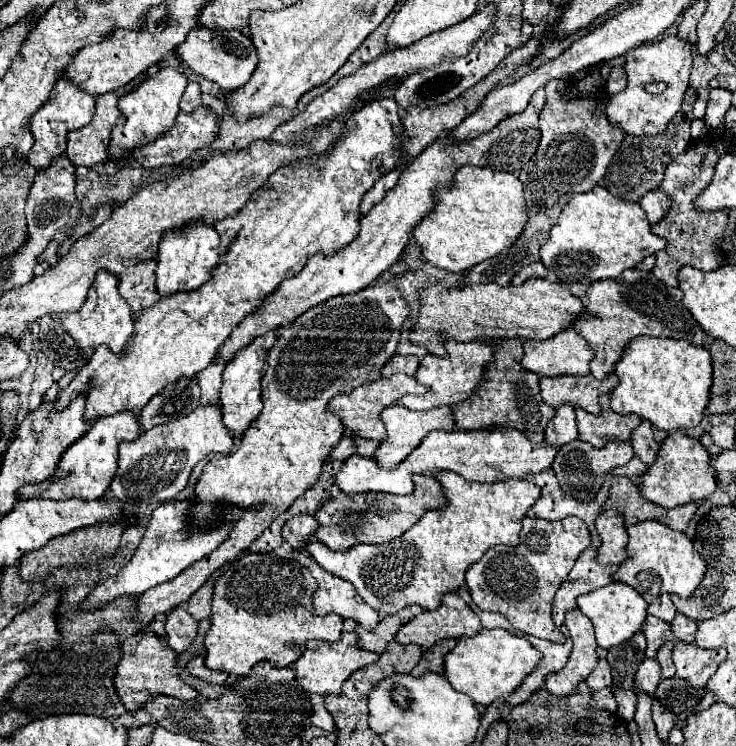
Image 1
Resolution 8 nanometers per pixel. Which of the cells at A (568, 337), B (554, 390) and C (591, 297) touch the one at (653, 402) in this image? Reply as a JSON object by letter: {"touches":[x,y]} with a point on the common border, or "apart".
{"A":"apart","B":{"touches":[617,381]},"C":{"touches":[657,337]}}

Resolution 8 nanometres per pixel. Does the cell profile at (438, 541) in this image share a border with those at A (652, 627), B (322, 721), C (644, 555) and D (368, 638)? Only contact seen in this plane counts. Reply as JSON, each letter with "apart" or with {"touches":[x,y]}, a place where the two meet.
{"A":"apart","B":"apart","C":"apart","D":{"touches":[406,606]}}

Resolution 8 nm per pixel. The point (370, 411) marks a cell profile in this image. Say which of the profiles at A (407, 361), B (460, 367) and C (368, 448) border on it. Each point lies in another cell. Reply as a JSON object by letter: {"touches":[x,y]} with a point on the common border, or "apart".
{"A":{"touches":[398,373]},"B":{"touches":[415,393]},"C":{"touches":[365,438]}}

